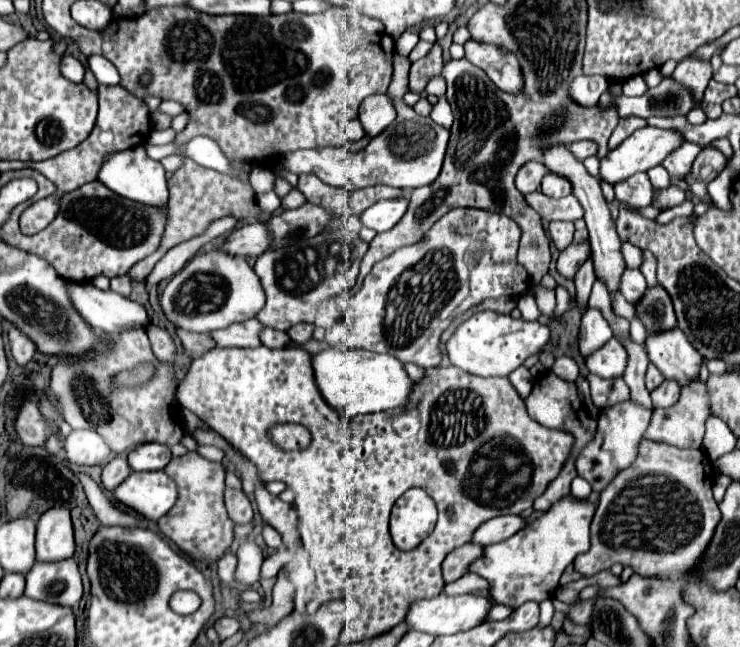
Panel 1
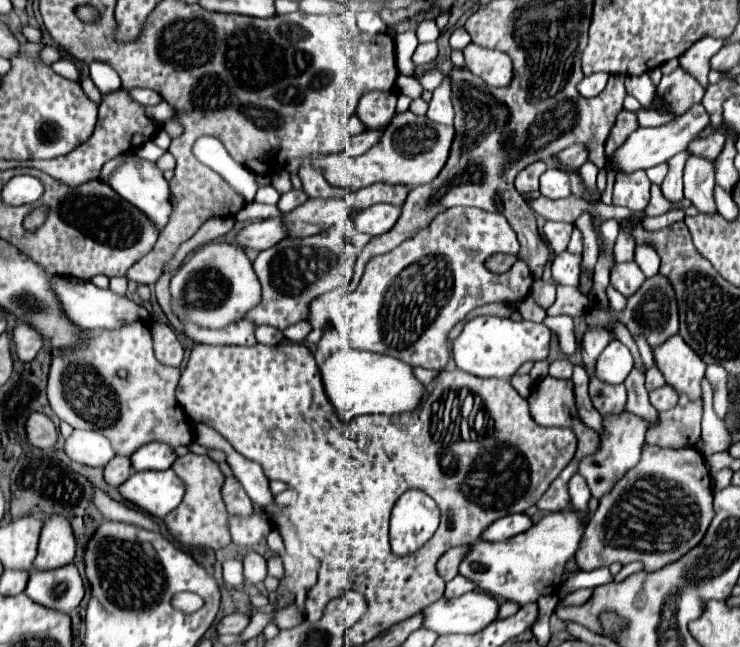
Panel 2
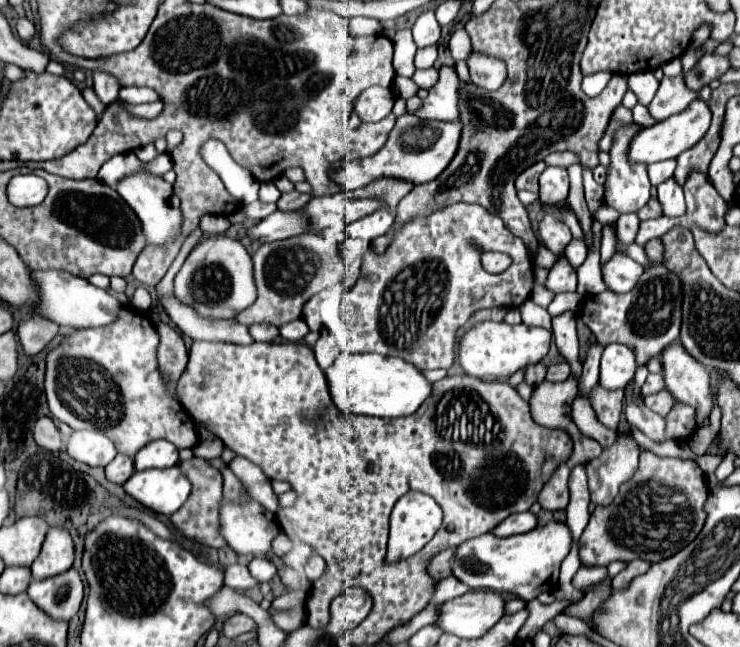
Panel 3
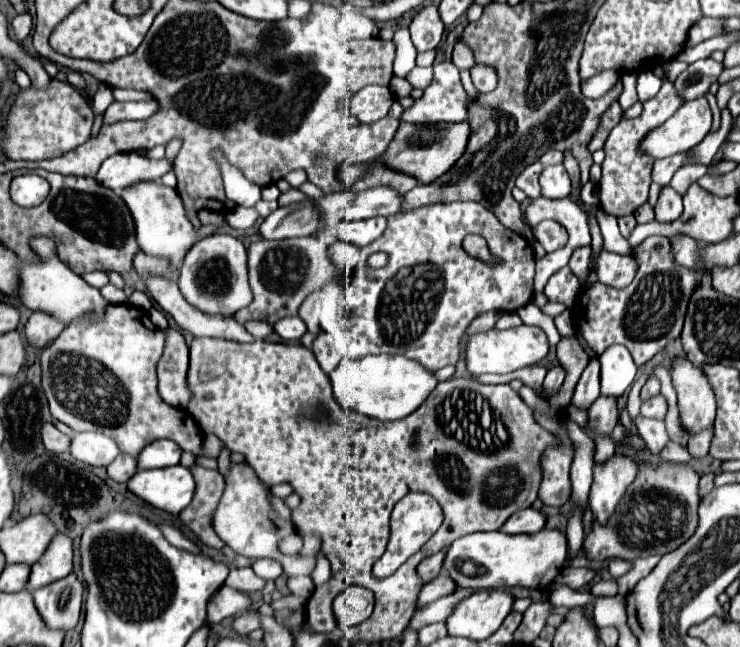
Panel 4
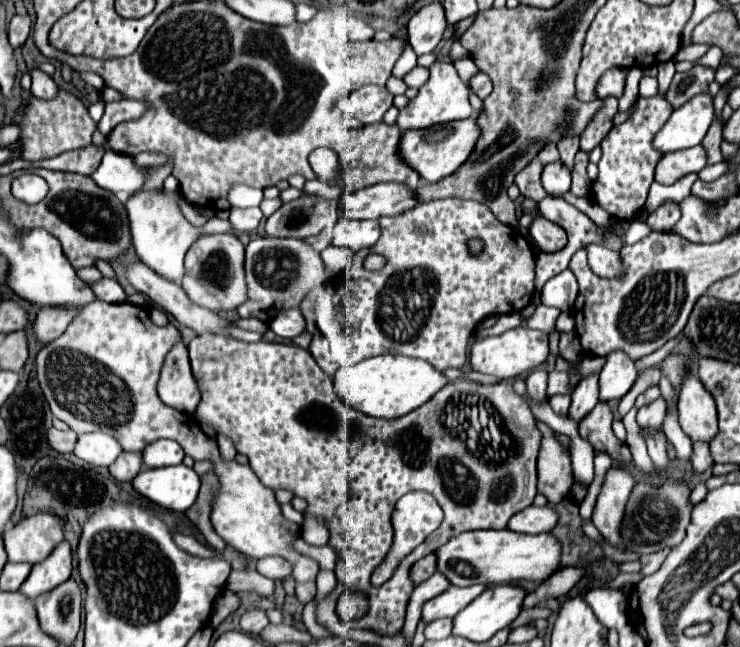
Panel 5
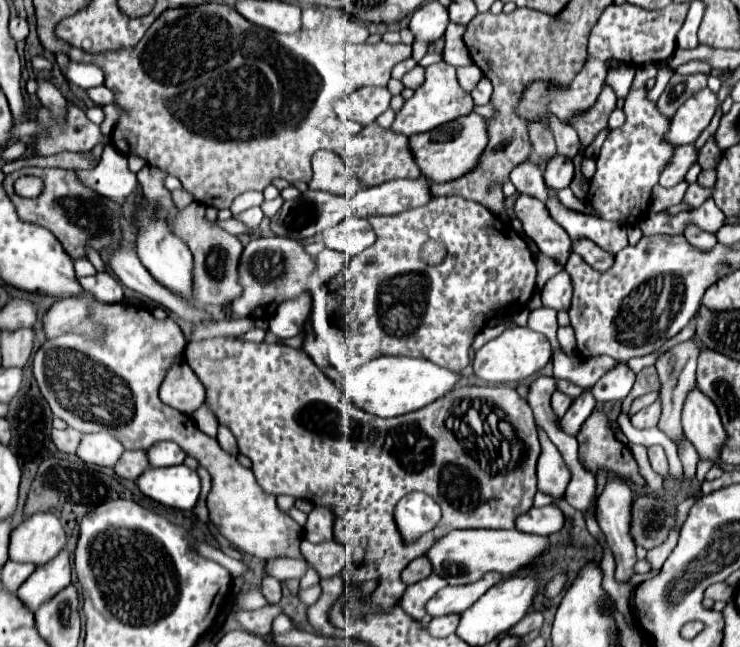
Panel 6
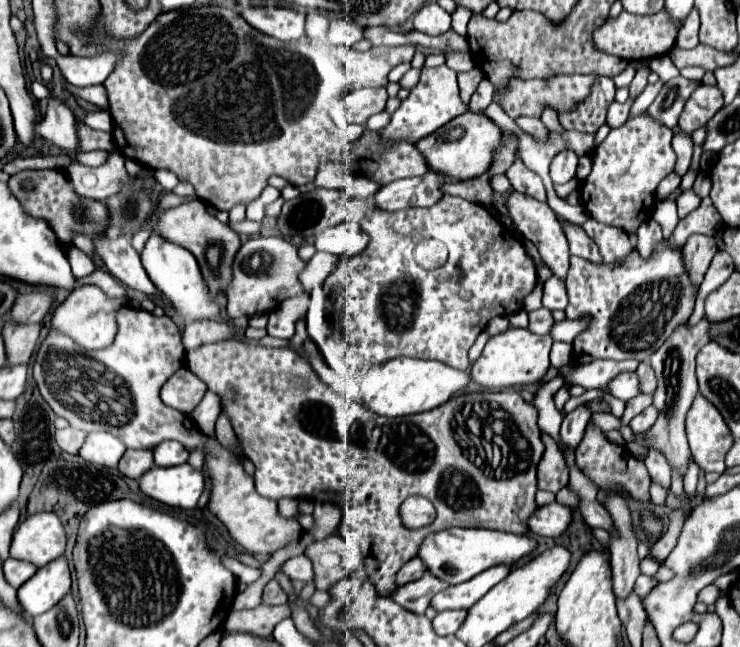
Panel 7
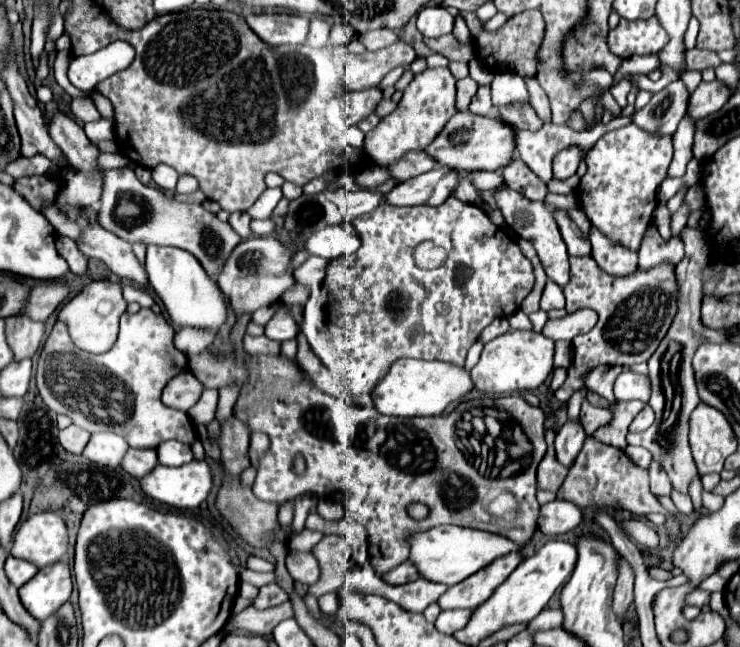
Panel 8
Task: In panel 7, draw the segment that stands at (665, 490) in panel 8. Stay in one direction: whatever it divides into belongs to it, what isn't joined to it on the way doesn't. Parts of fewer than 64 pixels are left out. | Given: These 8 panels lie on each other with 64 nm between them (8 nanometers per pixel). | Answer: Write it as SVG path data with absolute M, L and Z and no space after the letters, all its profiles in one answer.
M650 450L650 454L648 454L648 458L644 460L644 464L646 464L646 468L648 468L648 472L650 472L650 478L652 478L652 482L656 482L656 484L660 484L662 488L670 488L670 466L668 466L668 462L664 460L664 456L660 454L660 452L656 452L656 450Z

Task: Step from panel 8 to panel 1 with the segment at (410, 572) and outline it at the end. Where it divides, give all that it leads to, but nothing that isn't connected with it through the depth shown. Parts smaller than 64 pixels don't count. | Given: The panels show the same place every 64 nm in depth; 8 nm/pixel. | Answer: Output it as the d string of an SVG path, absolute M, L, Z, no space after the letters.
M474 542L452 550L444 558L444 562L442 562L442 576L444 576L444 580L450 582L450 580L456 580L462 574L466 574L468 572L468 566L466 564L472 562L472 560L476 560L478 556L482 556L480 550L482 550L482 546L480 544L474 544Z

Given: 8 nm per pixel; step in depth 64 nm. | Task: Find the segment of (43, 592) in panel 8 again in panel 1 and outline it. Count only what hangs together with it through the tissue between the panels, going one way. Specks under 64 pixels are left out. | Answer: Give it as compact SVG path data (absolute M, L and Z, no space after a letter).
M50 508L38 520L36 560L60 562L74 556L74 532L66 508Z

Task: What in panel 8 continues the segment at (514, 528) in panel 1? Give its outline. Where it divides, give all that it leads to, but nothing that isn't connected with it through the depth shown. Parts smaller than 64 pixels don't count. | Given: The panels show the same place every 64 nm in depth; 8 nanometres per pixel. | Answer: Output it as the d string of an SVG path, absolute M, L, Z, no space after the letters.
M554 500L542 506L538 518L538 530L542 530L548 536L556 536L574 530L580 522L582 522L582 510L576 508L576 504Z

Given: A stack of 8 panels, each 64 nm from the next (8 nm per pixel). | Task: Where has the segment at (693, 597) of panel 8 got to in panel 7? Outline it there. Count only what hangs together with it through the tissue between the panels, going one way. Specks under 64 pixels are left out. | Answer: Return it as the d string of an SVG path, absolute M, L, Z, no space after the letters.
M706 586L702 592L700 592L700 596L698 596L698 602L704 602L704 604L714 604L716 602L716 598L720 596L722 592L716 588L716 586Z

